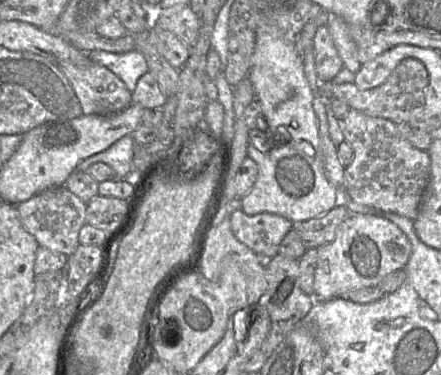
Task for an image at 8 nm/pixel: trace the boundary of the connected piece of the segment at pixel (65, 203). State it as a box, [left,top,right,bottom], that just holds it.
[16,186,87,256]

